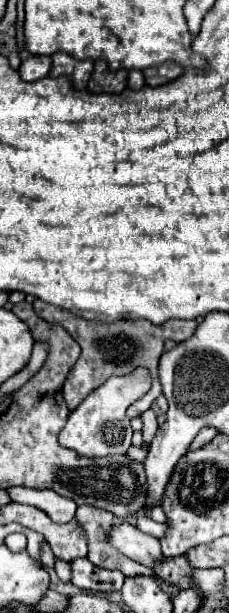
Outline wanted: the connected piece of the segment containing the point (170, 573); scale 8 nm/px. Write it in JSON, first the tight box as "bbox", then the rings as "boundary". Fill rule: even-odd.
{"bbox":[155,557,193,589],"boundary":[[[163,557],[163,563],[159,563],[159,567],[155,567],[155,573],[159,577],[163,577],[171,585],[179,585],[181,589],[191,587],[191,571],[193,569],[189,567],[185,557],[175,557],[175,559]]]}

